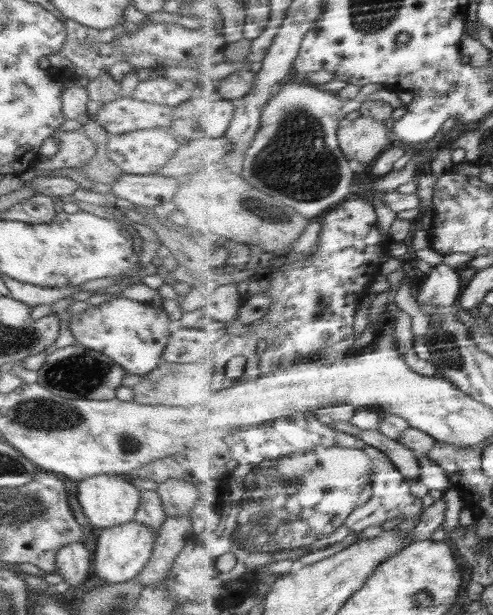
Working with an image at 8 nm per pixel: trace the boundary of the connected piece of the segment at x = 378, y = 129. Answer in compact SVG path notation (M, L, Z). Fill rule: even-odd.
M359 117L348 126L340 128L340 144L345 155L356 158L364 164L377 160L381 154L389 149L393 141L389 140L391 125L384 120L371 117Z

